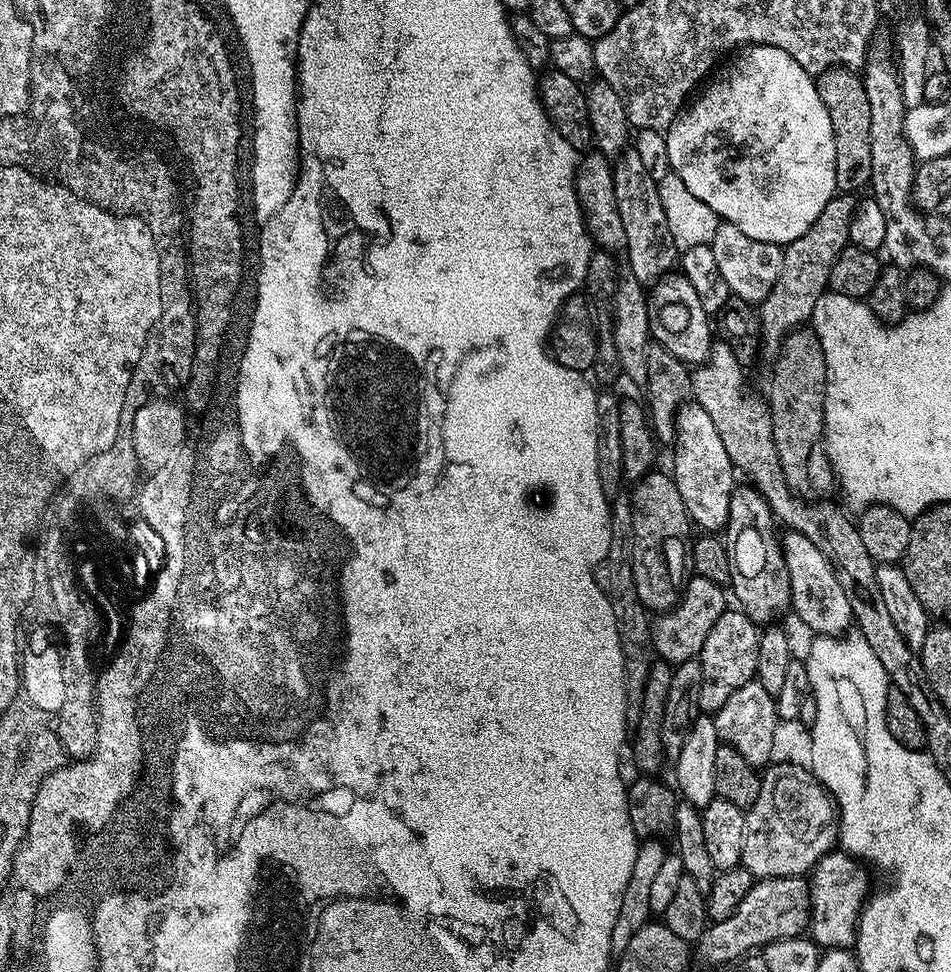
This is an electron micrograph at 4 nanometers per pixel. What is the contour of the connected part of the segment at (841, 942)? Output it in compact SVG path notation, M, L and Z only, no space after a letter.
M836 850L829 851L816 864L810 885L810 936L822 948L847 949L855 943L858 935L858 921L860 910L858 898L860 892L852 888L864 888L864 880L858 870L846 868L846 860L838 855Z

